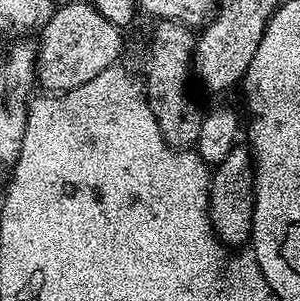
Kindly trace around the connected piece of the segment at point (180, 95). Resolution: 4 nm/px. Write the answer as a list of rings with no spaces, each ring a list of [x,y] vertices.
[[[163,20],[156,26],[159,27],[151,38],[151,59],[147,62],[147,103],[161,128],[161,136],[165,136],[168,144],[176,148],[191,148],[199,141],[204,115],[204,111],[198,110],[194,100],[187,95],[187,81],[193,78],[197,34],[192,27],[174,20]]]

